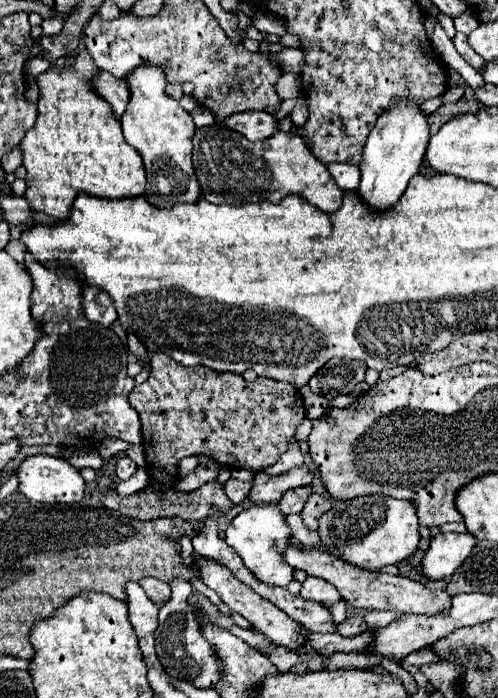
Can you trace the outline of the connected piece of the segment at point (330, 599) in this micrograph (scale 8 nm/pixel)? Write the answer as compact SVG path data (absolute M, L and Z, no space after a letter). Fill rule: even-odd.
M308 576L306 582L302 584L300 596L304 596L304 600L318 602L318 604L322 604L326 608L330 608L332 604L336 604L336 602L342 600L342 596L338 594L338 590L330 582L322 582L320 578L312 578L312 576Z

